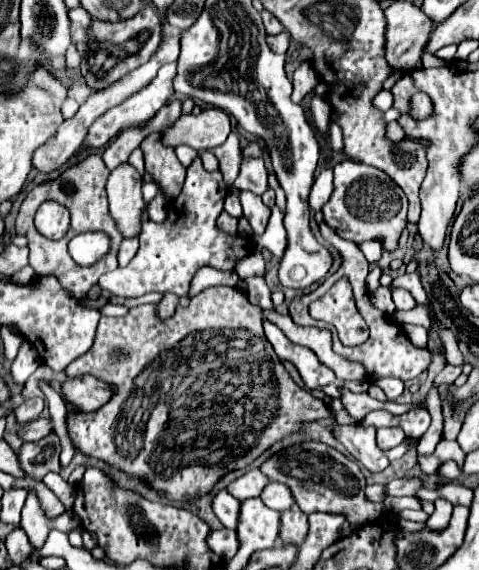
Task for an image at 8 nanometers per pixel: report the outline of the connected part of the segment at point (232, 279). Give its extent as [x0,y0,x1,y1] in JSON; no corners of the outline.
[187,265,239,297]

